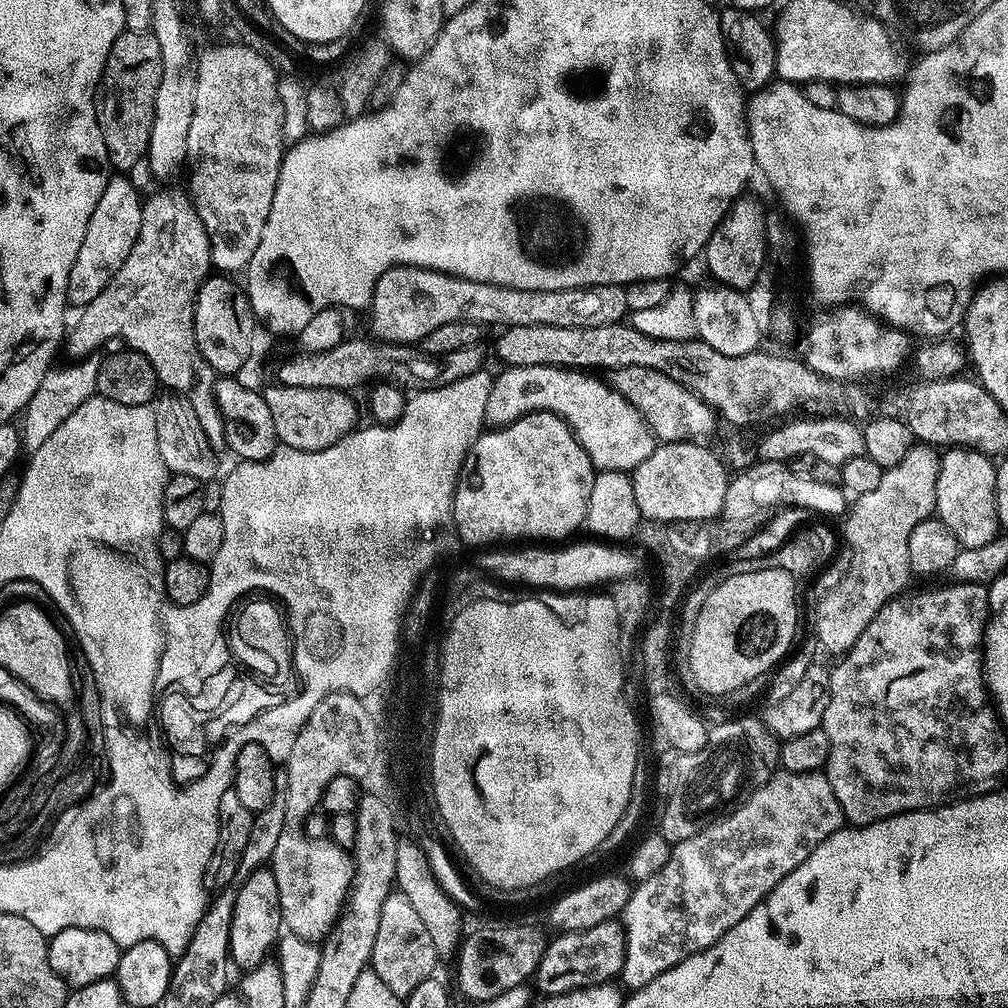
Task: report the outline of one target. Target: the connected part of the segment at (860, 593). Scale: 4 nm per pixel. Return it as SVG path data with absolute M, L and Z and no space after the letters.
M923 442L917 443L910 450L910 454L906 454L906 458L902 458L902 462L898 462L898 466L883 469L881 481L878 486L869 493L856 496L851 501L850 507L847 509L844 520L844 536L842 532L842 540L848 543L848 561L844 564L844 569L840 573L828 572L816 585L812 588L812 628L816 631L816 640L828 652L837 652L843 654L848 652L854 646L854 642L858 642L858 638L862 634L862 630L866 630L866 626L870 626L870 622L878 614L878 610L882 610L882 606L886 606L890 601L895 600L897 596L905 591L904 588L908 584L908 576L912 572L910 566L910 530L914 530L914 526L918 526L918 522L929 519L936 510L936 483L938 482L938 474L940 473L940 456L935 447L929 446Z

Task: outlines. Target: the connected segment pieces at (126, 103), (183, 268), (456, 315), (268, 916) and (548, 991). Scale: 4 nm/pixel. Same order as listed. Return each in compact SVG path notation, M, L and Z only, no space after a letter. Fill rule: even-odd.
M125 30L114 42L114 46L110 50L110 54L106 58L106 66L104 73L100 76L100 86L96 89L96 117L98 118L98 126L102 130L102 138L108 147L108 163L117 173L131 173L131 168L136 163L143 161L148 155L148 147L150 146L150 130L154 126L154 98L158 98L158 86L162 82L162 50L158 50L158 42L153 38L151 31L147 32L129 32Z
M168 188L165 192L156 192L152 197L143 201L144 221L142 230L134 242L134 250L122 262L122 270L114 274L114 278L84 308L79 309L76 325L69 327L66 332L66 352L72 358L83 358L99 353L108 340L118 338L125 340L127 347L133 352L141 352L148 359L150 366L154 366L156 379L165 389L171 390L175 395L185 396L194 406L194 414L198 414L198 422L202 422L202 430L210 442L210 446L220 450L225 447L224 423L222 414L216 405L217 373L202 358L198 350L198 342L194 334L194 310L196 309L196 295L213 271L212 243L204 229L204 223L196 208L192 205L187 191L179 192L176 188Z
M409 264L386 270L378 278L371 312L371 335L377 341L409 346L419 345L430 330L455 320L472 320L481 326L606 326L619 324L629 315L622 284L577 286L574 290L514 290Z
M271 867L255 869L245 881L238 884L232 921L229 926L229 953L233 965L240 970L256 968L269 959L274 945L282 935L278 882L274 882Z
M619 919L598 922L598 926L590 926L590 930L553 935L542 954L540 965L536 967L535 987L540 987L544 996L557 996L572 988L587 988L589 984L615 981L624 969L627 945L624 925Z

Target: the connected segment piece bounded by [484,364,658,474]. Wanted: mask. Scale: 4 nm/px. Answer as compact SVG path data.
M548 364L538 366L526 366L514 368L511 366L503 369L504 373L493 379L490 398L486 401L484 419L489 425L503 426L513 424L515 420L521 420L531 412L552 412L565 420L568 429L576 436L576 441L586 450L588 457L592 459L592 465L597 470L618 471L631 473L656 449L657 439L645 424L640 411L633 406L622 394L618 394L611 383L599 380L599 375L589 374L584 370L565 370L563 368L551 368Z

